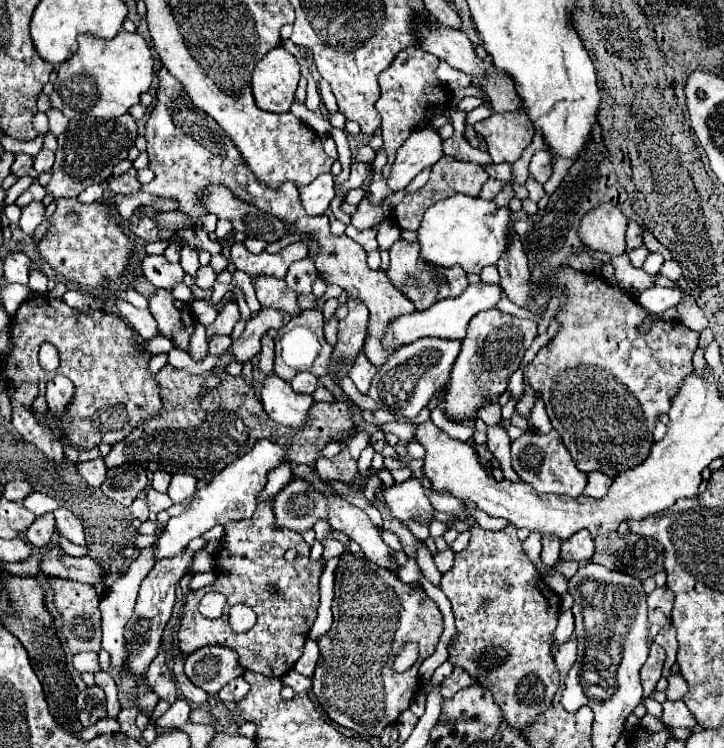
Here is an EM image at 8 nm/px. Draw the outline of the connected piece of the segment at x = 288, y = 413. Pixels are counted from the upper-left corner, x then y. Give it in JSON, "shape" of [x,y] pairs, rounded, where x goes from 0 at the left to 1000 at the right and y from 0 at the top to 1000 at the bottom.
{"shape":[[[381,499],[362,509],[359,536],[376,563],[398,571],[420,568],[425,563],[425,547],[434,539],[431,528],[409,525],[403,515],[381,504]]]}

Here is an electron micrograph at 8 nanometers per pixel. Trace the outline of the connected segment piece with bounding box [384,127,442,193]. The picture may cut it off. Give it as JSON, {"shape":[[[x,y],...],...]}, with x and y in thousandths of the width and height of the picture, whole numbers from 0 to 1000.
{"shape":[[[597,170],[575,172],[547,205],[547,218],[539,223],[539,234],[530,237],[539,255],[555,255],[586,226],[597,223],[610,210],[610,186]]]}

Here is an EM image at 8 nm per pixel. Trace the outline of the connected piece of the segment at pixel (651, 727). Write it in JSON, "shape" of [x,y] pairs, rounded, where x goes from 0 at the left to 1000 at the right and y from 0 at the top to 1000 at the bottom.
{"shape":[[[894,953],[891,959],[884,963],[884,968],[887,972],[901,979],[907,979],[921,973],[912,961],[898,957],[901,956]]]}

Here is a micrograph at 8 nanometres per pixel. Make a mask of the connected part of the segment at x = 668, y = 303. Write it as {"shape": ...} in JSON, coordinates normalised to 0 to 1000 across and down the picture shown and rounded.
{"shape":[[[901,384],[881,394],[884,408],[898,418],[917,418],[920,413],[931,410],[939,402],[936,386],[920,386],[920,384]]]}

